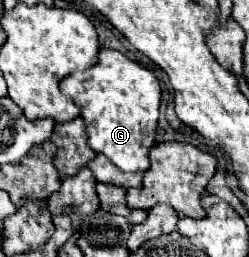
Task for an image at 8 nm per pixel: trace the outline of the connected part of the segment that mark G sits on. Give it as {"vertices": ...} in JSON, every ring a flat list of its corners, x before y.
{"vertices":[[101,49,95,67,71,73,61,79,59,87,81,107,91,149,107,155,121,171,145,173,149,169,149,149,155,145,161,103,161,85,151,71,133,63,119,51]]}

